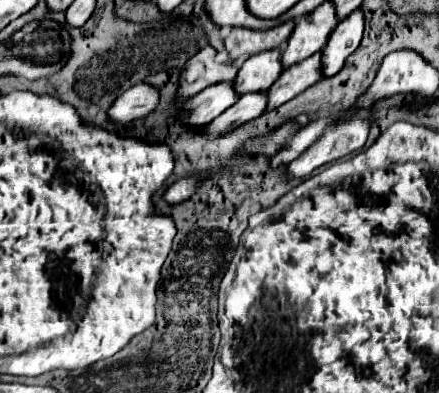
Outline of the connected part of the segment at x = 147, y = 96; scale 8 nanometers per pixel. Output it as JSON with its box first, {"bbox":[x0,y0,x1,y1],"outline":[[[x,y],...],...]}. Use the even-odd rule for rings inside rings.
{"bbox":[109,83,159,125],"outline":[[[139,83],[121,93],[117,101],[113,101],[113,105],[109,107],[109,121],[121,125],[131,123],[133,119],[145,117],[145,113],[153,111],[157,103],[159,103],[159,91],[147,83]]]}

